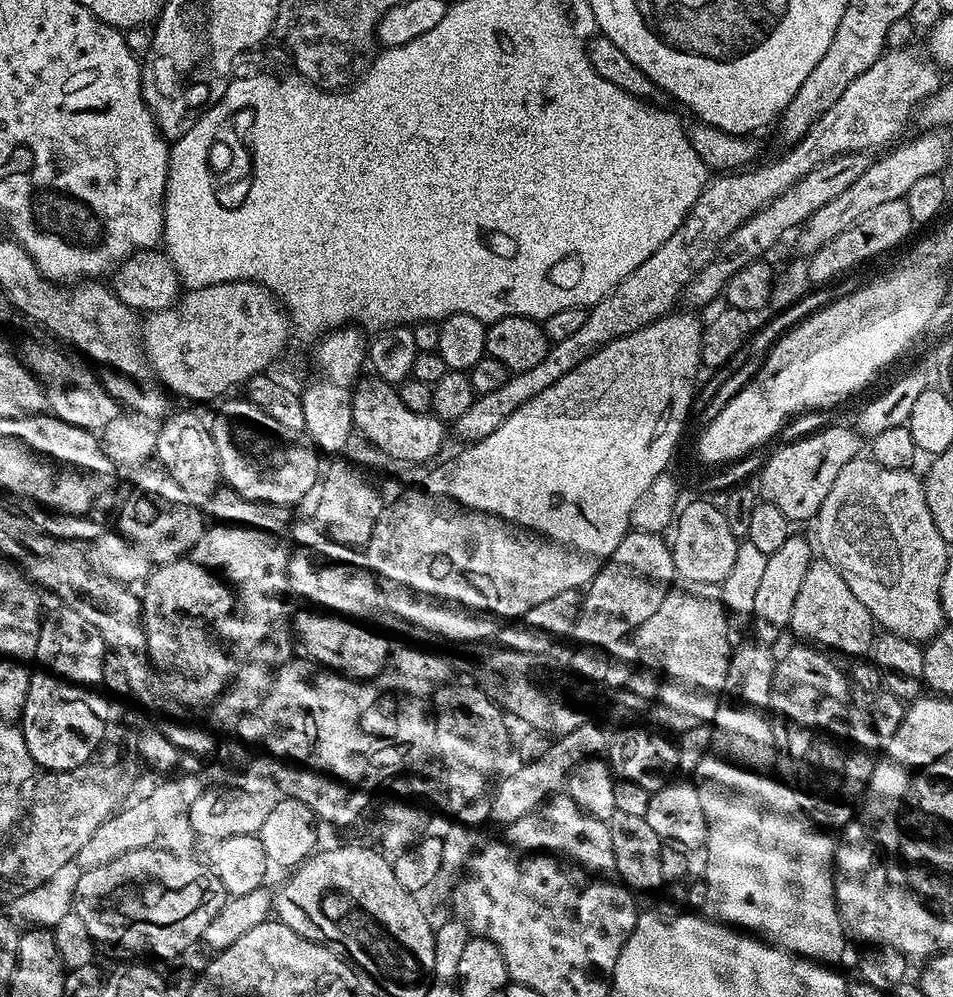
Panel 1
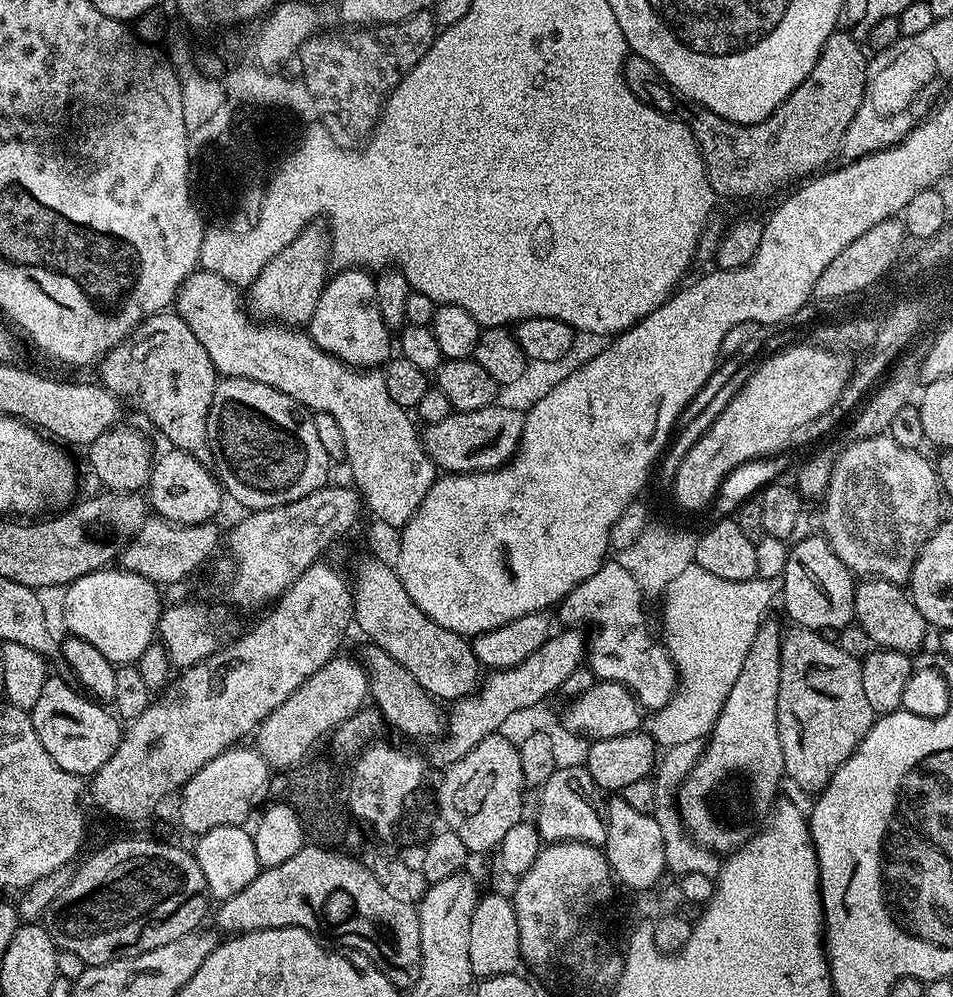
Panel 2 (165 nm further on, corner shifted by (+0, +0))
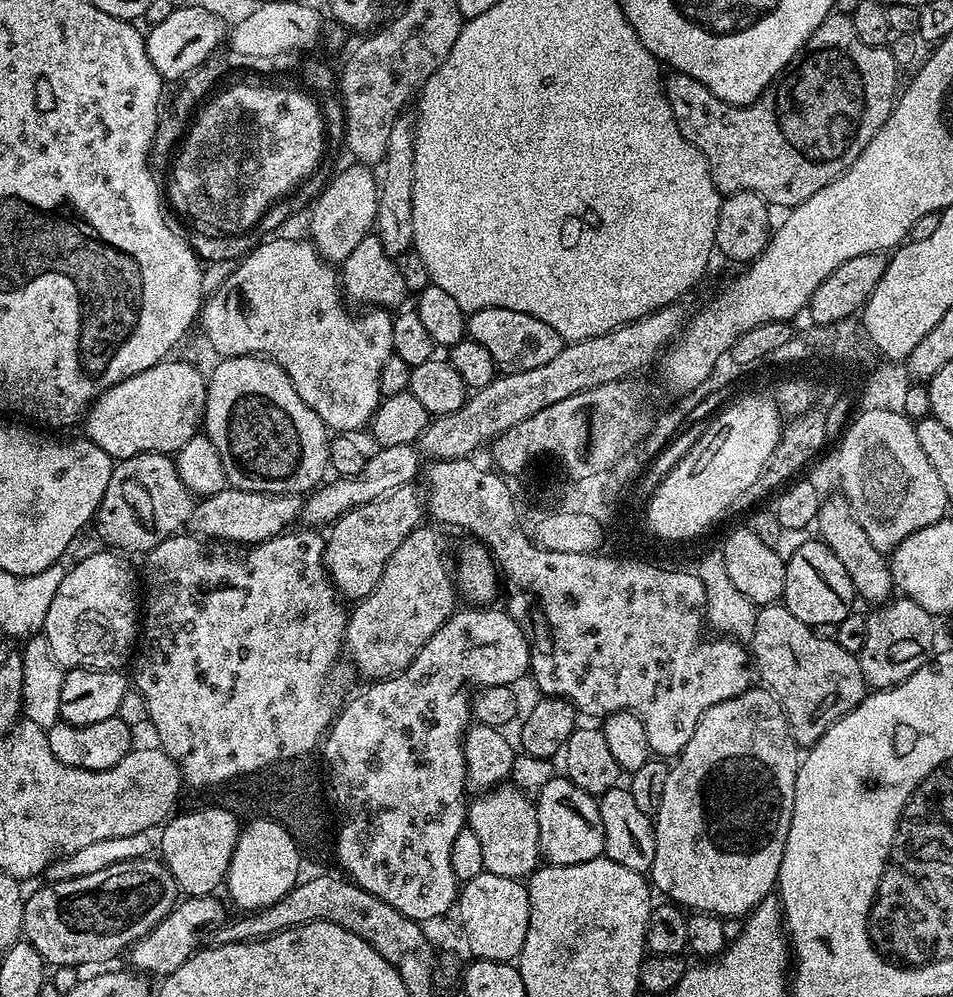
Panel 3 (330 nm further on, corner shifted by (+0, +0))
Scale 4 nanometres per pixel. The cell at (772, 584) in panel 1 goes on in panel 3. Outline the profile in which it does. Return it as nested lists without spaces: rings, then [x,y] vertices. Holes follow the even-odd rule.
[[[753,686],[734,698],[726,698],[726,702],[718,702],[710,706],[710,710],[702,714],[698,726],[694,726],[694,734],[690,734],[690,742],[686,742],[686,746],[668,769],[666,790],[662,790],[662,806],[658,806],[654,817],[656,849],[650,873],[651,887],[659,895],[661,892],[664,895],[662,897],[667,898],[674,905],[683,906],[692,912],[708,912],[711,916],[721,918],[747,917],[748,913],[754,911],[763,900],[769,899],[780,879],[782,854],[786,850],[786,834],[790,834],[790,818],[794,814],[794,786],[801,759],[801,749],[792,736],[780,700],[767,687]]]

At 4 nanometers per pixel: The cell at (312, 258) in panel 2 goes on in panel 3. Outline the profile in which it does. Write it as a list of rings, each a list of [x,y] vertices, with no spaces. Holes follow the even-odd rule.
[[[356,162],[352,164],[353,168],[344,168],[332,181],[321,187],[320,195],[311,201],[308,216],[308,232],[310,243],[316,247],[316,251],[320,254],[320,259],[325,262],[331,262],[333,265],[339,266],[344,263],[344,259],[350,254],[350,250],[354,250],[354,246],[358,246],[358,242],[362,242],[362,238],[366,238],[373,231],[376,215],[378,214],[378,176],[371,167]]]

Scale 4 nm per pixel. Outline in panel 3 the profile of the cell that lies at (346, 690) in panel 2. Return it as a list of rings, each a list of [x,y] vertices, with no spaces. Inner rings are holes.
[[[431,527],[416,528],[405,538],[402,546],[390,554],[378,586],[351,609],[343,647],[347,659],[348,656],[352,659],[365,681],[389,680],[404,672],[418,650],[457,611],[458,589],[450,571],[450,560],[448,564],[444,557],[444,536],[440,533],[443,531]]]

